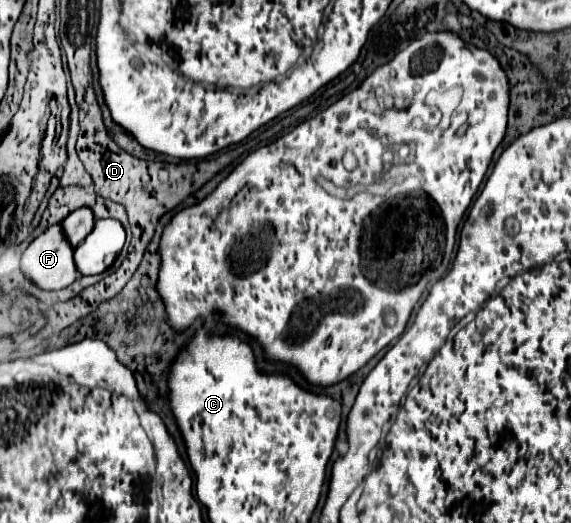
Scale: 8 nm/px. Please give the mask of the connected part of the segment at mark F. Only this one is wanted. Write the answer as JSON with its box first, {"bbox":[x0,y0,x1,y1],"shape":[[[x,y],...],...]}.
{"bbox":[20,225,78,291],"shape":[[[60,225],[48,227],[22,253],[20,271],[36,287],[44,291],[58,291],[78,279],[72,247],[64,239]]]}

